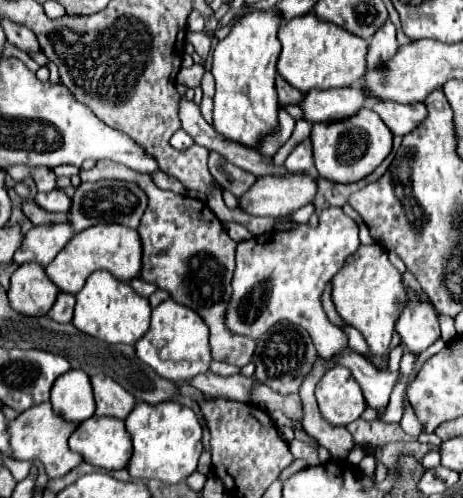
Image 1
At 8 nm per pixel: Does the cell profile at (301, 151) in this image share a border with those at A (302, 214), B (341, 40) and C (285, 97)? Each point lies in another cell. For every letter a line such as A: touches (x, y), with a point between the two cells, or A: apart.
A: apart
B: apart
C: apart

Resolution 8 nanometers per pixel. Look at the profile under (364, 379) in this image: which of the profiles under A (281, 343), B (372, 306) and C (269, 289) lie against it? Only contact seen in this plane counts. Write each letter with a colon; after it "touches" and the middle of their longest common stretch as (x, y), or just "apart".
A: apart
B: touches (374, 365)
C: touches (339, 351)

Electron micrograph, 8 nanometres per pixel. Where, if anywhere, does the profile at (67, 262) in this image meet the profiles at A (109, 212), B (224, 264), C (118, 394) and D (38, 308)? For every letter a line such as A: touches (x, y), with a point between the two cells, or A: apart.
A: touches (106, 223)
B: touches (141, 250)
C: apart
D: touches (50, 280)

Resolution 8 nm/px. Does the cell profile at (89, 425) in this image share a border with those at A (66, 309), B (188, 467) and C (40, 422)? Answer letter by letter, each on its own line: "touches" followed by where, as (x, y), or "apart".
A: apart
B: touches (131, 442)
C: touches (70, 448)

